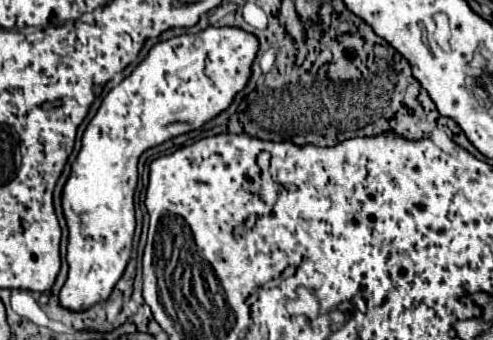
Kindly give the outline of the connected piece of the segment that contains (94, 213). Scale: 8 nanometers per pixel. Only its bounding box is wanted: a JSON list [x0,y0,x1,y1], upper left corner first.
[59,27,257,313]

